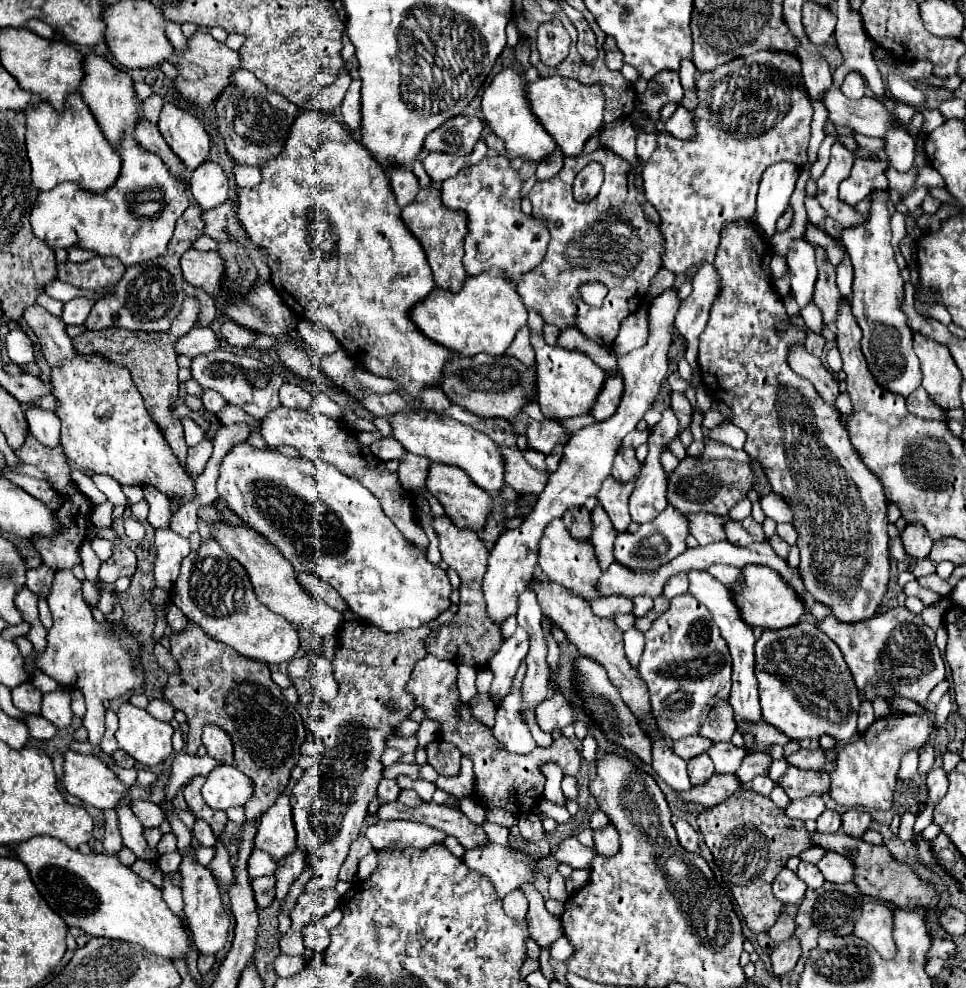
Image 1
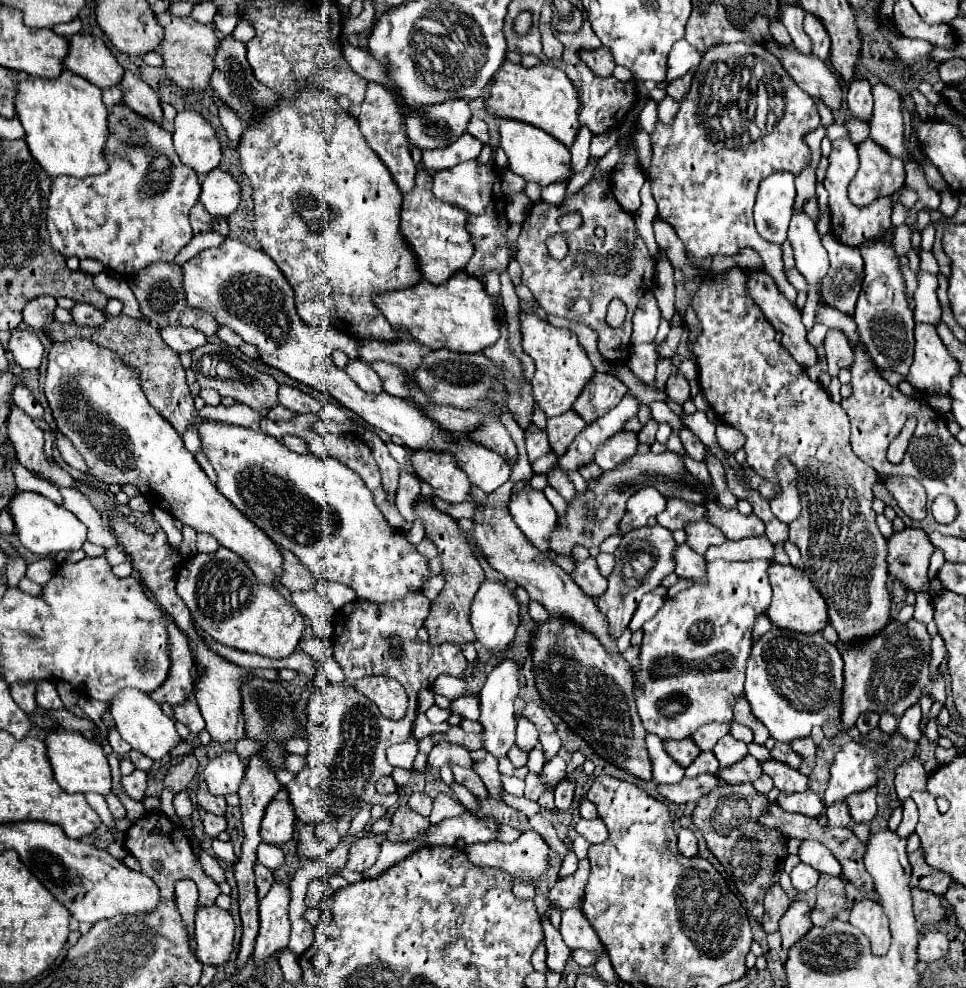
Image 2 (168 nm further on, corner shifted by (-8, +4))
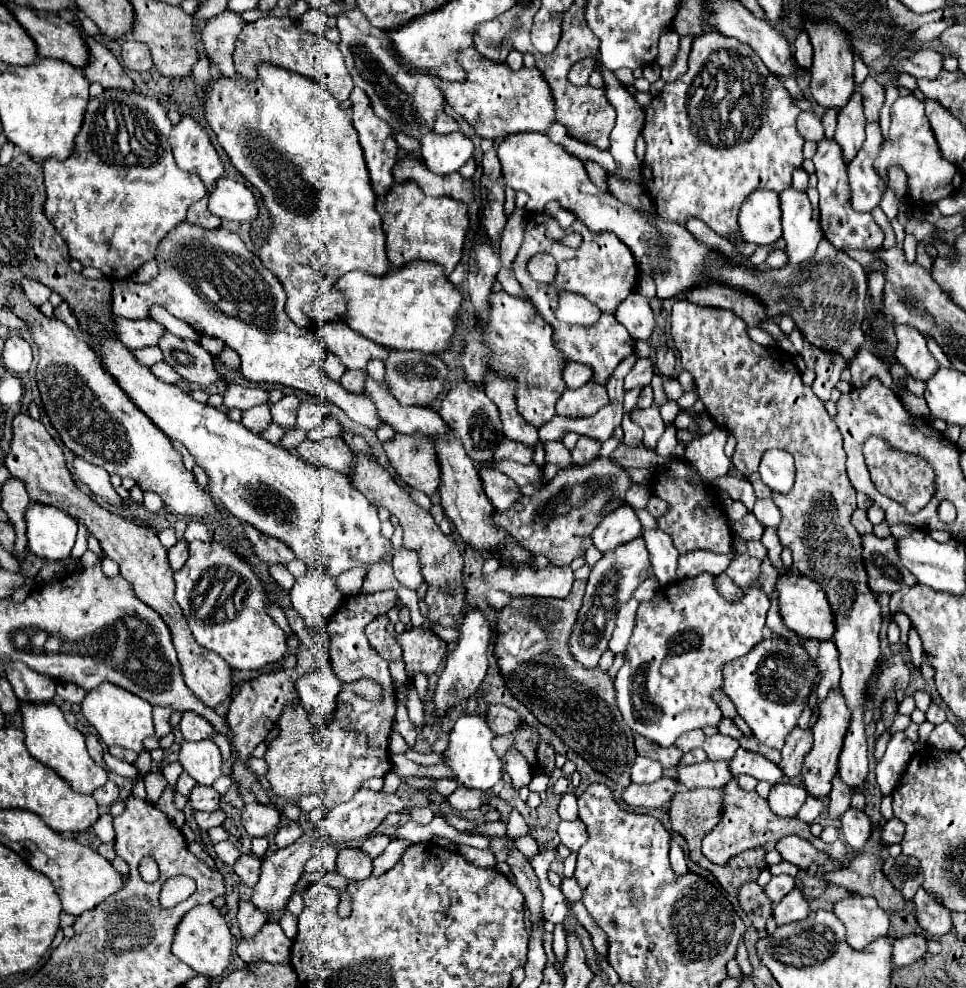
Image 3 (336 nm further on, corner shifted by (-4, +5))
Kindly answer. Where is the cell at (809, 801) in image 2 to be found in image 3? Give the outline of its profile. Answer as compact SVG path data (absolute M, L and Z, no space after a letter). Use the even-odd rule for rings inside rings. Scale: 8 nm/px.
M776 784L768 794L768 804L772 812L778 816L796 816L806 798L808 798L808 792L802 786Z

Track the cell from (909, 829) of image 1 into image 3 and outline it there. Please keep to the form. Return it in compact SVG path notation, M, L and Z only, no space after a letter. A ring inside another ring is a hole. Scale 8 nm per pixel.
M894 816L890 818L886 824L884 824L884 832L882 832L882 838L890 844L898 844L902 842L902 836L904 836L904 824Z

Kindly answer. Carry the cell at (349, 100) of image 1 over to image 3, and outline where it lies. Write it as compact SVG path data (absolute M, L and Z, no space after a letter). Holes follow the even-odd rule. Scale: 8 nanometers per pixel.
M354 88L350 100L352 100L352 120L354 120L354 126L358 130L358 138L360 138L362 150L364 150L364 158L366 158L366 166L368 166L368 172L372 178L372 186L374 186L376 194L380 196L394 182L392 170L394 170L394 164L398 160L398 142L396 142L394 132L388 126L388 122L384 122L382 118L376 118L372 104L368 102L368 96L364 94L364 90Z

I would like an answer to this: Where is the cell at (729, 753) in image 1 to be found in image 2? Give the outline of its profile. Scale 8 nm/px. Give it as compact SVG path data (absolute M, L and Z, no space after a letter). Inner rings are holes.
M724 735L714 747L714 755L720 761L720 767L730 767L732 763L736 763L748 755L748 747L746 747L746 743L734 739L732 735Z

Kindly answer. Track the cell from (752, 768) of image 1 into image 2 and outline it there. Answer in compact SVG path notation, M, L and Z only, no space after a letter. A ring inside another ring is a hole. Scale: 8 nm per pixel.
M746 755L742 761L738 761L738 763L730 765L730 767L718 769L716 777L722 783L728 783L728 785L740 785L740 783L756 779L756 775L760 775L760 773L762 773L760 771L760 761L754 759L752 755Z

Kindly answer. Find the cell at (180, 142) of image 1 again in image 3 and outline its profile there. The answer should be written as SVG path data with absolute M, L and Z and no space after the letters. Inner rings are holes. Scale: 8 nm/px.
M184 116L176 126L172 126L170 144L176 164L182 170L200 176L206 188L212 188L214 182L222 176L224 166L220 162L220 156L200 122L194 118Z

